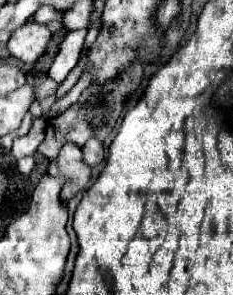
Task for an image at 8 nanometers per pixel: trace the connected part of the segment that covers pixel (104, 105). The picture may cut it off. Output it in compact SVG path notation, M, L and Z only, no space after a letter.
M135 59L127 69L123 69L113 81L107 81L105 85L99 83L91 83L85 91L83 97L71 105L67 111L63 111L61 115L49 119L49 125L45 129L45 139L39 145L39 153L43 153L47 159L55 159L55 155L59 153L59 149L65 143L75 143L79 147L85 145L85 141L89 137L97 137L99 141L105 141L105 137L113 131L117 119L121 117L121 109L123 109L123 101L127 99L127 95L131 95L143 77L143 65L139 59Z

